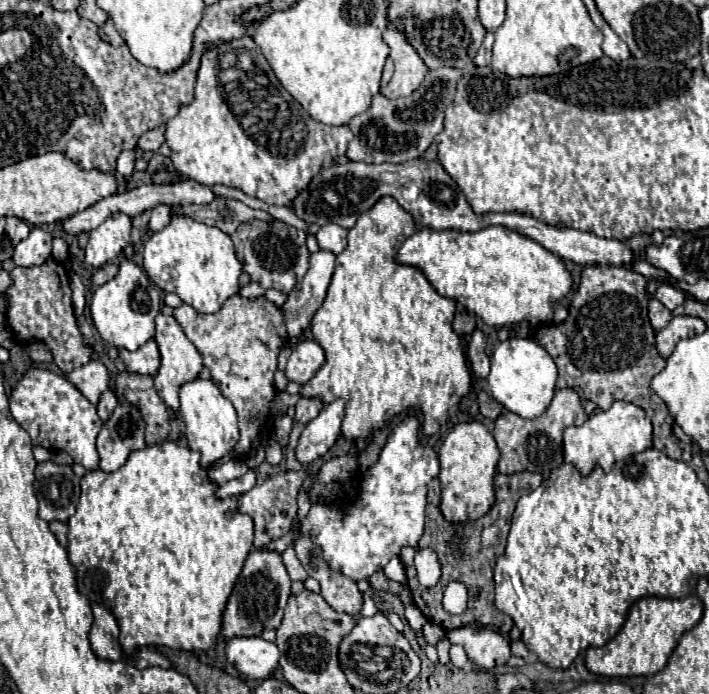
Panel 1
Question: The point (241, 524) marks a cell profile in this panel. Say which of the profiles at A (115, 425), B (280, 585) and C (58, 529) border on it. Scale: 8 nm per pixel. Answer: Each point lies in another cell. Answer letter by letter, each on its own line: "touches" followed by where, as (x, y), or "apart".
A: touches (122, 464)
B: touches (231, 593)
C: touches (66, 535)

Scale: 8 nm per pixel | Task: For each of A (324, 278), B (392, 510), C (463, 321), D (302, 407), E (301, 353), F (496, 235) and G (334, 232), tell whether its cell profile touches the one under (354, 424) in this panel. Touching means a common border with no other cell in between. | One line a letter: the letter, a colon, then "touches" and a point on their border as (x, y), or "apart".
A: touches (326, 292)
B: touches (419, 422)
C: touches (452, 326)
D: touches (313, 398)
E: touches (324, 358)
F: touches (422, 272)
G: touches (346, 244)

